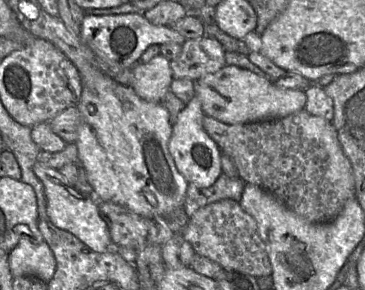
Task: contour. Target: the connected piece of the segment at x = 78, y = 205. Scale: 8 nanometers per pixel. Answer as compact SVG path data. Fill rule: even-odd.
M39 161L34 164L33 171L44 186L46 212L53 225L72 233L95 252L117 252L117 246L111 242L108 226L100 216L98 201L94 196L78 193L58 170L46 167Z

